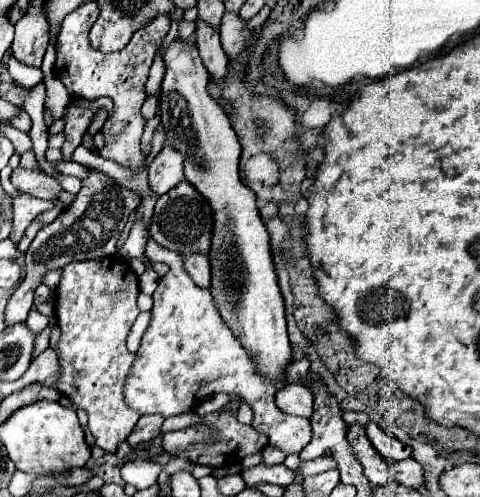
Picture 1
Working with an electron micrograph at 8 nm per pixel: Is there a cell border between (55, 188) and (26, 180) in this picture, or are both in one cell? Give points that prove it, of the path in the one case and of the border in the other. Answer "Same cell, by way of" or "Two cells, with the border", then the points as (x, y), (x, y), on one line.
Same cell, by way of (41, 180)

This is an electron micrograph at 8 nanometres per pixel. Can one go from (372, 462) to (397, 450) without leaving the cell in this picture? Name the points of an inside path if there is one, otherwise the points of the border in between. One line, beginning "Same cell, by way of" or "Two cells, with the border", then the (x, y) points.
Two cells, with the border (365, 428), (365, 433), (374, 449), (390, 464)

